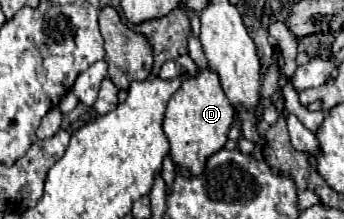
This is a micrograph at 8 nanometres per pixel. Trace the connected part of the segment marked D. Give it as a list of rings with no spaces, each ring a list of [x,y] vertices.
[[[210,67],[200,69],[182,81],[176,95],[168,101],[164,117],[164,133],[170,141],[172,161],[180,167],[182,175],[200,175],[208,155],[220,151],[228,139],[228,131],[234,123],[234,107],[222,91],[222,83],[216,71]]]

